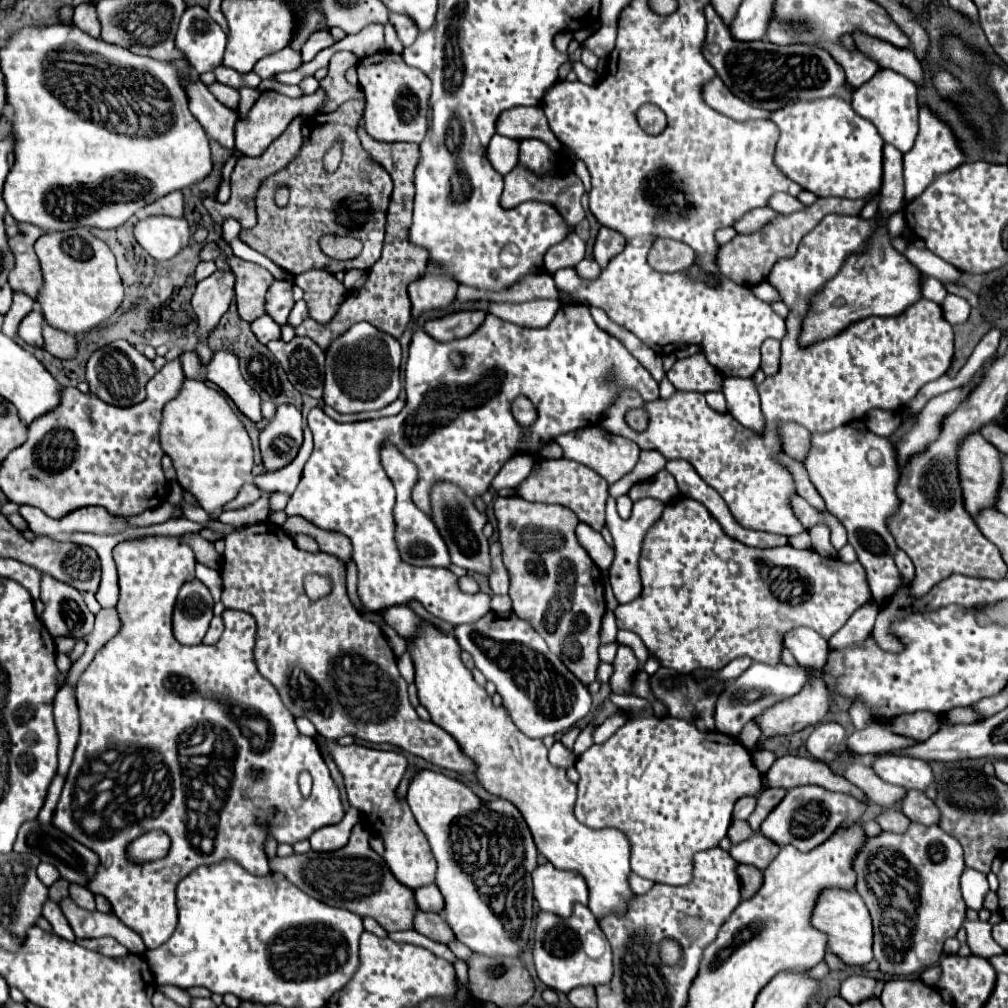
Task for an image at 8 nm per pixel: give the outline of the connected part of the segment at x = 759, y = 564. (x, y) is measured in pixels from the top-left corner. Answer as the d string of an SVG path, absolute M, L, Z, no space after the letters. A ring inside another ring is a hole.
M681 498L665 507L661 519L647 533L643 543L643 555L639 561L643 591L637 599L615 609L617 627L637 633L647 649L661 661L663 667L671 667L679 673L691 673L695 669L719 669L737 657L751 657L765 665L781 663L781 651L785 635L797 627L811 627L823 639L831 639L851 617L855 607L871 597L865 571L859 561L847 565L839 559L825 559L811 549L795 549L791 545L757 549L731 539L721 525L711 517L705 505L689 498ZM729 561L739 565L739 573L729 573ZM797 569L797 575L807 583L807 595L793 595L787 585L785 571Z

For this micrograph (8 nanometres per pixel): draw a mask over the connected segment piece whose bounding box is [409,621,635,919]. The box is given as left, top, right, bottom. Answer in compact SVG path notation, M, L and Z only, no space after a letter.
M421 621L417 627L417 635L409 643L409 655L415 665L415 685L421 705L429 711L431 721L445 729L449 735L457 739L465 755L469 755L477 763L477 781L493 795L515 803L515 807L523 813L535 845L539 853L543 853L557 869L575 871L583 875L589 887L589 909L601 919L605 915L625 915L635 893L629 887L629 843L627 837L619 829L589 829L577 821L573 813L573 799L577 797L577 787L565 777L565 769L553 767L547 759L547 747L541 739L531 739L523 735L507 711L503 707L493 707L485 689L479 687L471 675L471 671L461 661L461 647L453 633L441 631L437 625Z

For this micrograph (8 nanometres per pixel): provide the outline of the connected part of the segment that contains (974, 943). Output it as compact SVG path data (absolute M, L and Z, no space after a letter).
M965 921L965 929L967 929L967 943L969 943L969 949L973 955L991 957L991 955L1003 953L1003 949L991 937L991 925L989 923Z

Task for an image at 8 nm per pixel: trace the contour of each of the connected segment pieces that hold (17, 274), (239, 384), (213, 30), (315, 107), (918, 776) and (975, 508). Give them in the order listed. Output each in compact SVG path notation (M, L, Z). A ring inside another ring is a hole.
M19 223L19 231L17 237L9 239L11 251L15 253L15 269L9 275L9 285L13 291L25 293L37 303L37 295L43 287L43 273L33 243L43 235L43 231L29 223Z
M227 351L215 353L207 365L207 379L219 389L223 389L243 415L247 415L251 421L263 421L261 399L253 391L253 387L243 379L235 355Z
M193 5L185 9L175 37L175 45L187 55L199 75L213 71L221 65L225 43L227 35L209 17L205 7Z
M275 91L261 93L261 97L255 101L255 105L249 111L249 117L245 121L239 119L239 123L235 127L235 149L241 151L243 155L249 155L249 157L261 155L285 131L285 127L295 117L315 115L315 113L319 113L321 105L323 105L323 99L313 99L313 97L305 97L305 95L291 99L291 97L275 93Z
M883 755L873 763L873 769L877 775L893 785L925 791L935 783L933 769L927 761L911 759L911 757L899 757L899 755Z
M979 433L969 435L963 441L963 447L959 449L959 477L965 497L965 509L969 511L971 517L977 517L983 509L995 507L1003 483L1003 459L997 447L991 445L987 439L983 439Z

